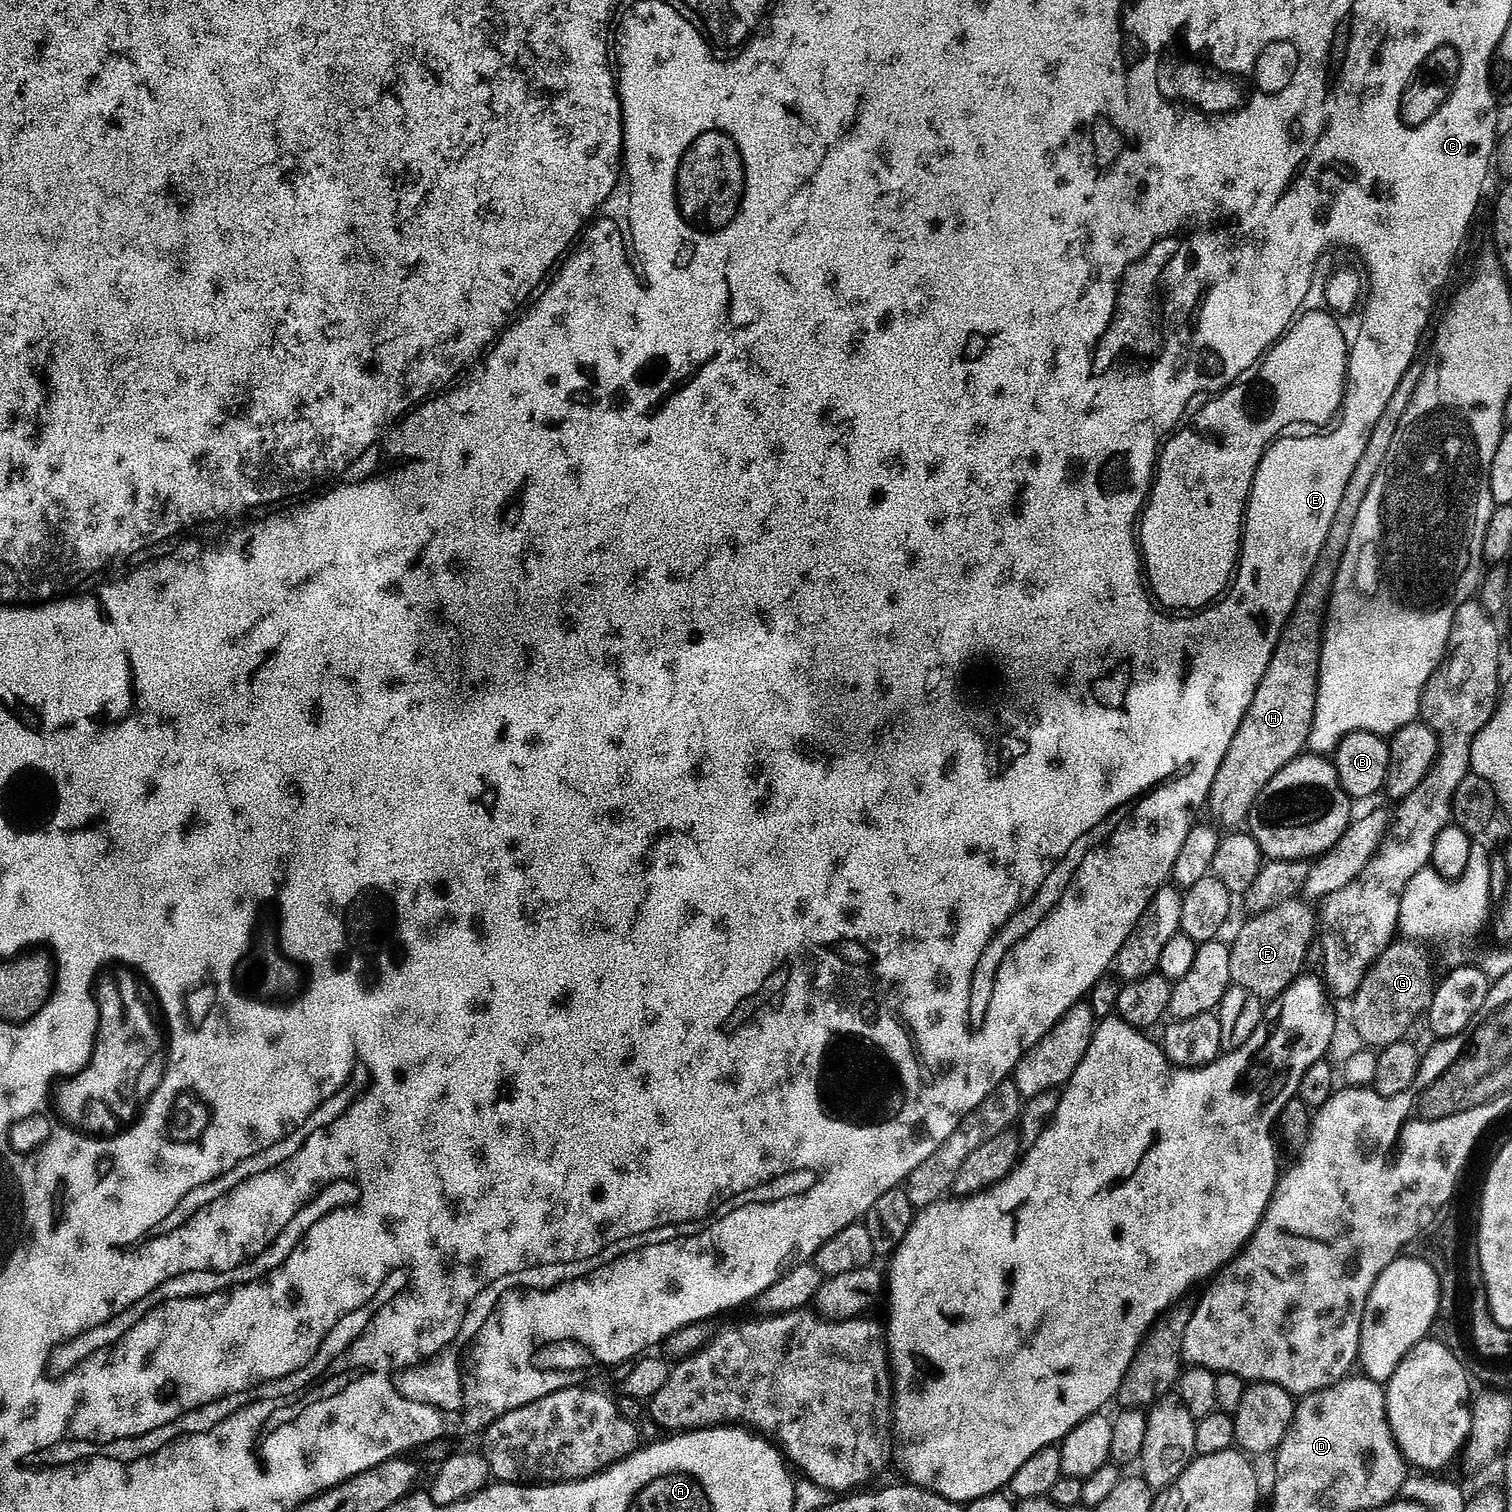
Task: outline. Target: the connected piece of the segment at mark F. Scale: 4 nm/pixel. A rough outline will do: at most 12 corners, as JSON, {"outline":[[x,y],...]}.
{"outline":[[1293,898],[1230,944],[1232,983],[1275,1002],[1301,979],[1318,912]]}

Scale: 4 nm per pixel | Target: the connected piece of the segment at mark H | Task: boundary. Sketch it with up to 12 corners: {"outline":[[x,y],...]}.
{"outline":[[1258,688],[1208,793],[1226,830],[1309,745],[1316,692]]}

